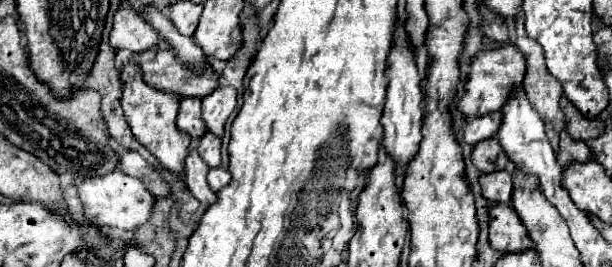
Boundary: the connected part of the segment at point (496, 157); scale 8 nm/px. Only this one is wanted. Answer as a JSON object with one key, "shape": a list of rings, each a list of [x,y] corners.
{"shape":[[[487,138],[487,140],[481,140],[473,146],[473,166],[479,170],[479,172],[497,172],[497,170],[503,170],[509,162],[507,154],[501,150],[501,144],[497,142],[497,138]]]}

